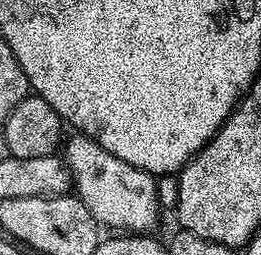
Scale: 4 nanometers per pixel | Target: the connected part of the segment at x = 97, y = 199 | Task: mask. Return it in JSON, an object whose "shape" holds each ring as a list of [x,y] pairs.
{"shape":[[[74,134],[65,141],[64,161],[66,168],[70,172],[73,191],[78,199],[88,206],[92,218],[96,218],[99,225],[110,227],[110,230],[117,230],[122,234],[150,234],[158,224],[158,184],[159,181],[150,173],[140,170],[136,166],[128,166],[128,162],[123,162],[116,158],[116,154],[108,154],[104,146],[100,146],[89,136]]]}

